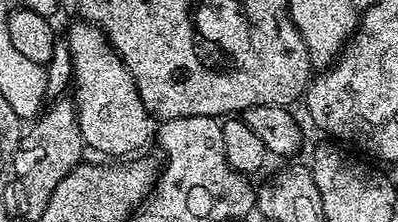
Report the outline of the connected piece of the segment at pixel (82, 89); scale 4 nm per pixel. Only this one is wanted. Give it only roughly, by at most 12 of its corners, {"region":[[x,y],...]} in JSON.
{"region":[[97,25],[65,40],[86,148],[125,157],[157,131]]}

